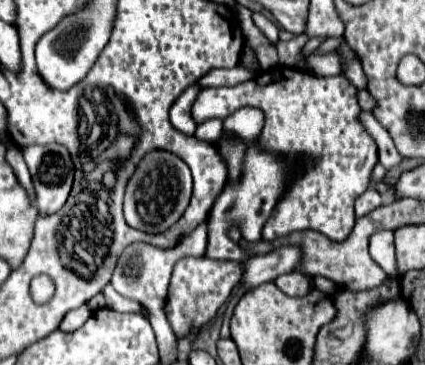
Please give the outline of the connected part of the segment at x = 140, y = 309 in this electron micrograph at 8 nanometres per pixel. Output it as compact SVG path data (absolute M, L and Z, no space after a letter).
M111 284L106 285L102 293L106 300L106 307L122 313L139 313L148 318L148 313L142 305L119 295Z

